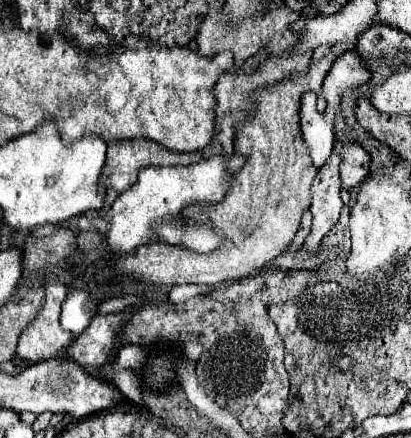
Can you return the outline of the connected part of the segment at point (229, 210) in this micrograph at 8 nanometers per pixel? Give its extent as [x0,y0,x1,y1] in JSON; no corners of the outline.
[116,44,349,287]

